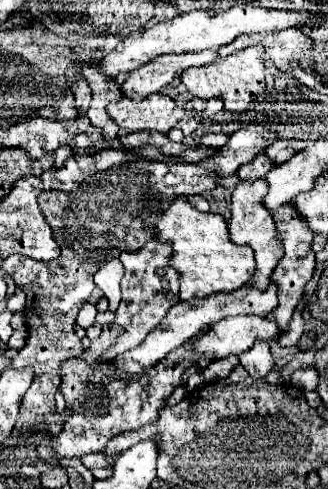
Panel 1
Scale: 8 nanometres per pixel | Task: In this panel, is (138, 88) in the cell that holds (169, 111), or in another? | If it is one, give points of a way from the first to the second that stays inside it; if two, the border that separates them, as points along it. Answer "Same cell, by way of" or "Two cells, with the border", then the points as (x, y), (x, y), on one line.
Two cells, with the border (123, 97), (132, 98), (133, 100), (139, 101), (144, 100), (145, 98), (147, 98), (147, 96), (159, 93)

